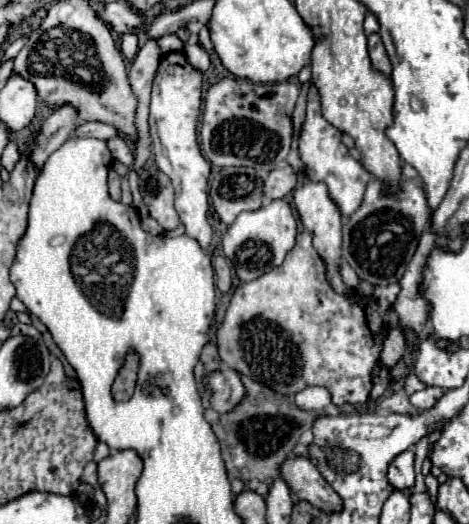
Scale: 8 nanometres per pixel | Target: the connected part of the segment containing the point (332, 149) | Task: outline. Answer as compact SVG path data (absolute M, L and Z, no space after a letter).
M310 86L308 92L308 108L306 108L306 120L302 124L302 132L298 138L298 150L300 158L304 162L306 178L312 182L324 182L328 186L328 192L332 200L338 204L342 216L350 216L362 202L364 190L372 174L350 156L348 148L342 144L342 132L334 128L328 120L324 120L322 110L320 110L320 96L316 86Z

